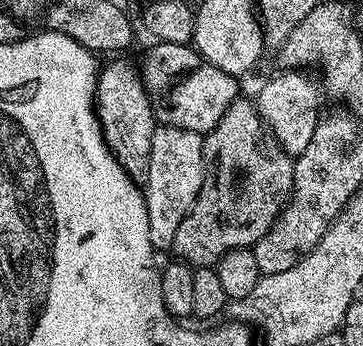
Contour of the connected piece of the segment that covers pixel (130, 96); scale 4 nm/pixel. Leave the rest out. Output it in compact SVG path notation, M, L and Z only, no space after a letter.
M113 59L109 66L97 74L97 95L95 108L101 133L109 150L127 171L132 181L143 183L149 174L151 163L151 135L155 128L153 108L145 90L145 83L136 72L133 73L123 62Z

